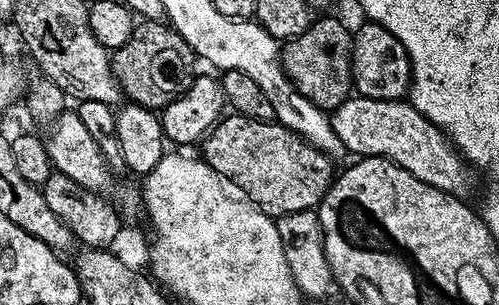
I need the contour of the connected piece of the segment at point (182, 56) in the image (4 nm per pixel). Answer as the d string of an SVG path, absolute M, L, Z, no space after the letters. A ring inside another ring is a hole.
M143 19L135 23L132 38L111 53L110 68L131 103L160 110L186 92L194 77L194 62L191 47L169 23Z

